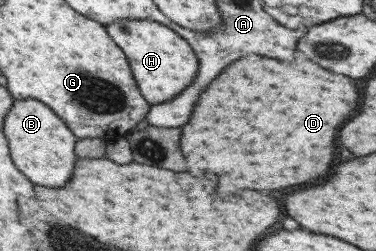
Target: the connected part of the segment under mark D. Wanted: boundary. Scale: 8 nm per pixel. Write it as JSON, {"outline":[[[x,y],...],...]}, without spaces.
{"outline":[[[258,55],[240,57],[238,61],[228,65],[228,69],[224,69],[220,73],[220,77],[216,77],[200,93],[200,97],[198,97],[198,101],[194,105],[194,113],[192,113],[190,121],[182,127],[180,147],[182,147],[182,153],[184,153],[186,163],[188,163],[188,173],[192,173],[192,175],[198,175],[198,173],[214,173],[214,175],[218,175],[218,189],[222,189],[222,193],[226,193],[226,195],[230,195],[234,191],[240,191],[240,189],[288,189],[288,187],[296,187],[296,185],[314,183],[314,181],[318,181],[318,179],[322,179],[322,177],[326,177],[330,173],[328,167],[332,165],[332,159],[336,155],[334,153],[336,131],[338,131],[338,127],[342,123],[346,123],[356,113],[358,97],[360,97],[358,87],[354,85],[354,81],[350,77],[344,77],[344,75],[338,75],[338,73],[330,73],[330,71],[318,67],[316,63],[308,61],[308,59],[304,59],[304,61],[296,59],[296,61],[288,63],[288,61],[276,61],[276,59],[258,57]]]}

